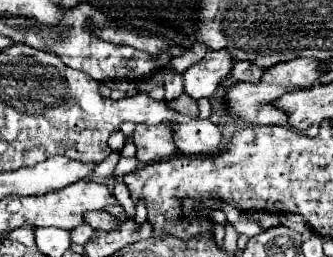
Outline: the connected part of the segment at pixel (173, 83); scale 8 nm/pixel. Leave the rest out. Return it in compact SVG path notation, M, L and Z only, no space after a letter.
M164 69L164 73L166 73L166 77L164 77L164 89L166 89L166 99L168 101L174 101L174 99L178 99L180 95L182 95L182 77L180 77L180 73L174 73L174 71L170 71L170 69Z

